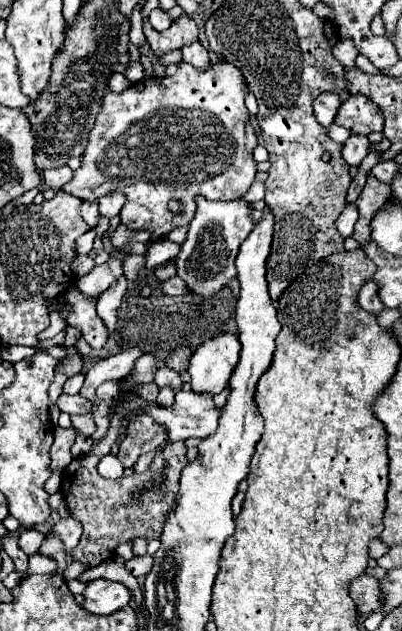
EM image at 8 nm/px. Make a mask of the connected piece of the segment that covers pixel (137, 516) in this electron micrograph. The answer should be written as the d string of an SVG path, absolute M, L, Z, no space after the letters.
M131 395L121 397L117 403L117 409L115 409L115 415L111 417L107 435L87 455L73 459L67 467L67 473L63 473L61 493L65 497L71 517L75 517L83 525L81 541L71 553L73 553L73 559L83 563L87 569L113 559L119 543L131 543L137 537L143 537L147 541L159 539L165 517L171 511L171 507L175 503L175 495L179 491L181 471L189 463L185 457L185 451L187 451L185 443L177 441L177 443L165 445L161 455L155 457L149 473L145 473L145 481L107 481L97 473L95 467L97 467L99 459L111 451L111 445L119 437L123 417L139 405L145 407L145 405L157 405L157 403L145 401L141 397L131 397Z

